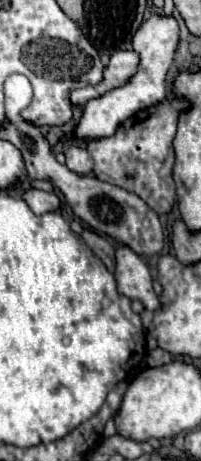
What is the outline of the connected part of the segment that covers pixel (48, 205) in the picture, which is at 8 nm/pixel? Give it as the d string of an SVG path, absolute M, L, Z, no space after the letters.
M30 188L24 192L22 196L26 200L26 204L32 208L32 212L36 214L44 214L44 212L52 212L52 210L58 210L60 206L60 200L56 194L48 194L44 190L36 190L36 188Z

